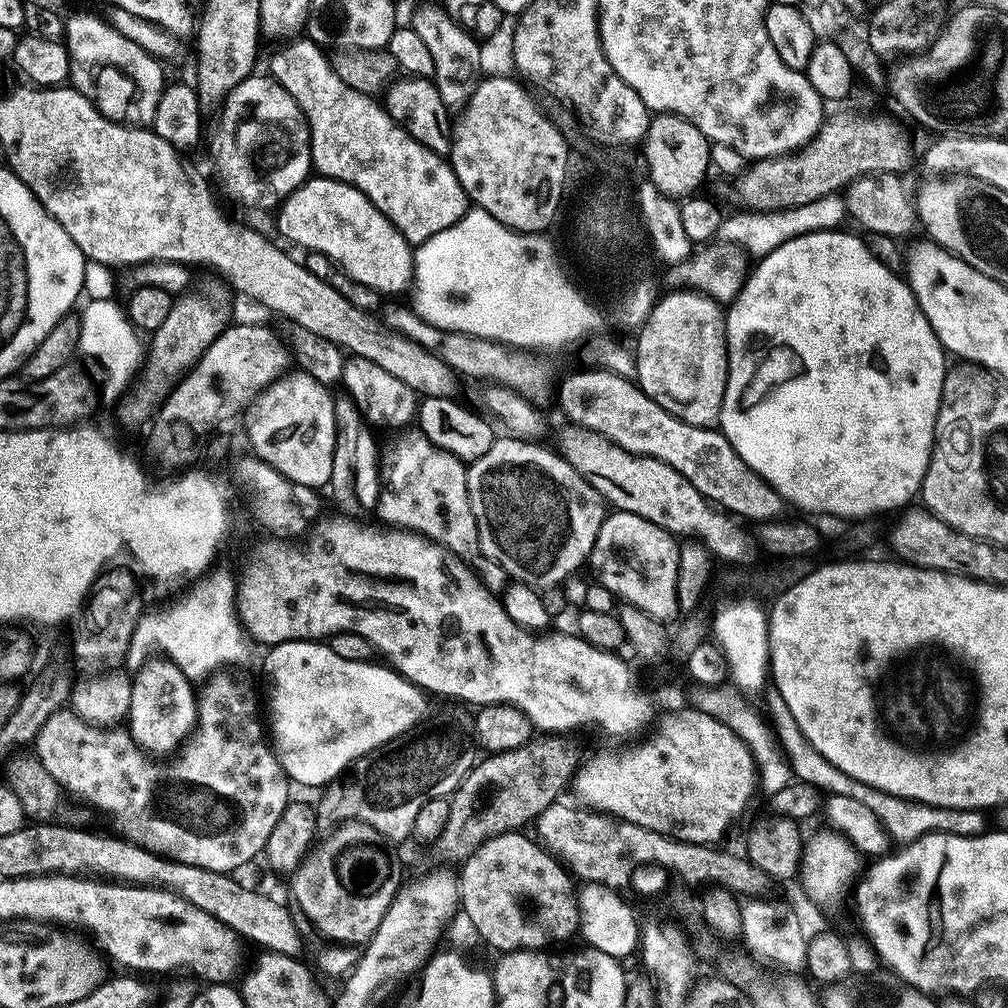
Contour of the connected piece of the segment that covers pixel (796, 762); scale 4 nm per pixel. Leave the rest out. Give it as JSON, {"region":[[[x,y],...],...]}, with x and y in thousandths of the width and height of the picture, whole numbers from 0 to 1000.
{"region":[[[769,681],[759,684],[760,696],[768,712],[766,722],[779,749],[779,753],[785,760],[786,769],[789,773],[802,776],[813,784],[821,782],[824,789],[843,791],[855,797],[861,805],[867,809],[867,813],[875,819],[884,832],[893,833],[892,836],[905,836],[912,833],[921,825],[940,825],[948,829],[971,829],[979,822],[979,810],[973,803],[952,803],[952,802],[925,802],[918,798],[910,798],[909,795],[892,793],[879,786],[871,785],[869,782],[861,781],[849,773],[835,768],[829,761],[823,760],[821,756],[807,742],[802,740],[799,730],[792,724],[788,710],[784,708],[775,688]]]}

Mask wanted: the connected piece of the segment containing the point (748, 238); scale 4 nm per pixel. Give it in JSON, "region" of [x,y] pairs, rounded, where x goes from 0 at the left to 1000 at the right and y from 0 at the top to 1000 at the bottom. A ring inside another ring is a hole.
{"region":[[[832,193],[816,194],[808,200],[800,200],[800,204],[781,206],[775,210],[739,210],[729,211],[731,214],[719,213],[714,220],[712,234],[717,241],[728,242],[737,247],[743,255],[763,254],[772,244],[790,234],[798,234],[801,230],[820,230],[834,225],[839,218],[839,202]]]}

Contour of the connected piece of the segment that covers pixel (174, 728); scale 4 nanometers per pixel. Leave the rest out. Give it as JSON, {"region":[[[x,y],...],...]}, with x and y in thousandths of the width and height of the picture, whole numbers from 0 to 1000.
{"region":[[[166,653],[158,654],[148,654],[138,664],[140,667],[130,672],[131,688],[125,709],[125,722],[135,741],[152,751],[174,747],[182,739],[194,717],[196,701],[192,685],[190,688],[191,680],[179,668],[175,659]]]}

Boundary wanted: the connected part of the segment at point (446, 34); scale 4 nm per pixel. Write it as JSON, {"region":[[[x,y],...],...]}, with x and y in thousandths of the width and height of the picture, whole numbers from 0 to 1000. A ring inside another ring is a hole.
{"region":[[[433,8],[433,10],[415,11],[411,21],[409,21],[409,27],[427,52],[430,69],[429,80],[433,84],[436,97],[446,107],[448,107],[448,105],[453,104],[453,106],[455,106],[462,103],[478,75],[477,72],[475,73],[475,69],[478,65],[478,54],[474,46],[475,41],[468,36],[467,33],[461,32],[460,28],[454,27],[454,25],[439,12],[439,9],[437,8]]]}

